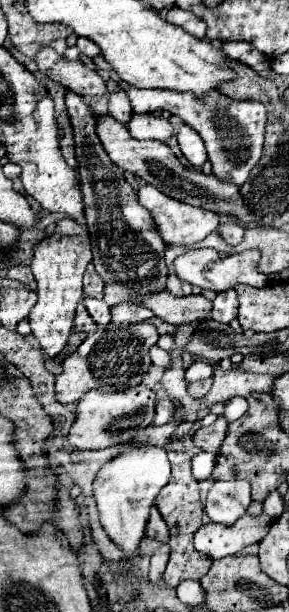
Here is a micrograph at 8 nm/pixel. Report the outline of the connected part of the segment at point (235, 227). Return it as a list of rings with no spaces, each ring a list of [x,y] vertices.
[[[220,224],[218,232],[228,244],[238,244],[242,242],[242,236],[244,236],[244,228],[240,224]]]

